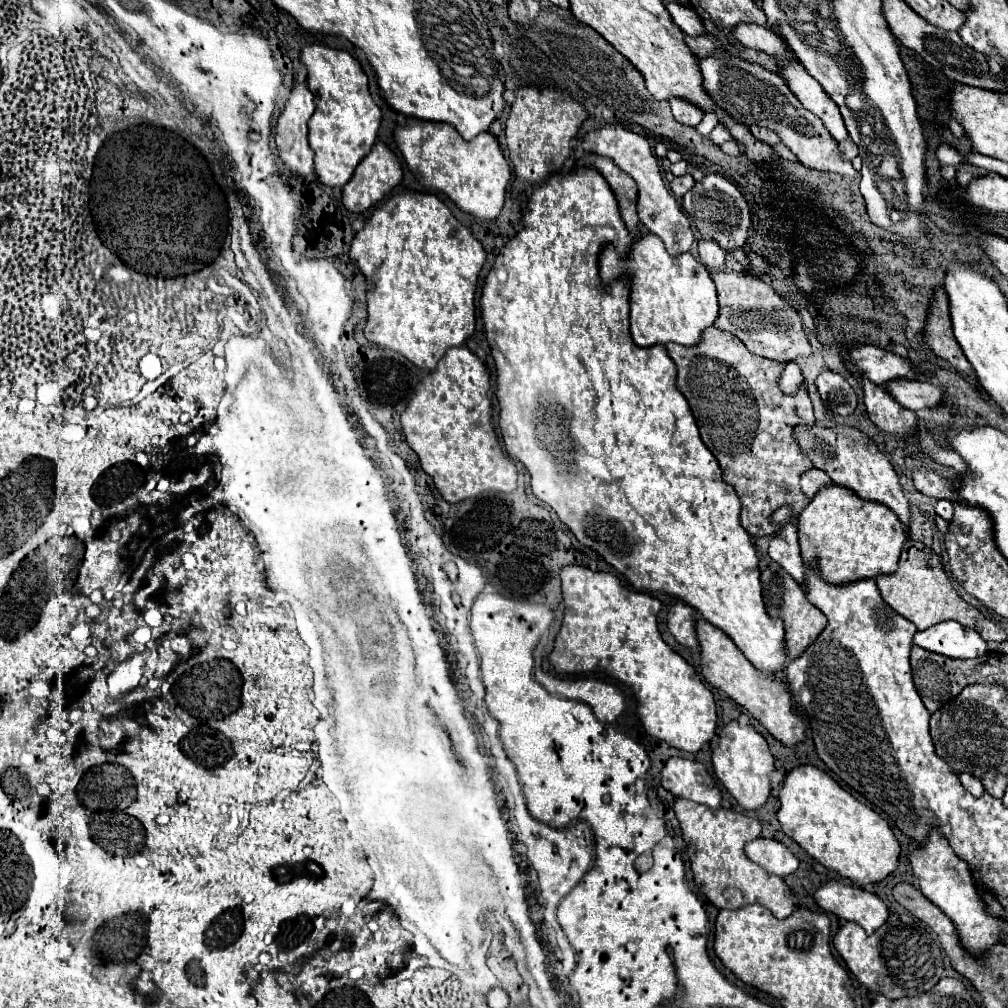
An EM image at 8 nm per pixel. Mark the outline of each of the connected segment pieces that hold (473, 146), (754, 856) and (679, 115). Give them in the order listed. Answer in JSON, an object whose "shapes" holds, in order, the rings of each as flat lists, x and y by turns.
{"shapes":[[[408,118,406,126,396,128,394,140,408,168,414,172,416,180,424,188,444,192,462,212,472,214,476,218,494,220,500,214,506,198,506,186,512,178,512,170,504,152,500,150,498,142,490,132,478,134,474,140,466,142,450,124]],[[756,838,746,844,746,856,774,876,788,876,798,868,798,858,778,840]],[[676,98,676,100,670,100,670,108,672,108,672,114,674,114,674,118,680,122,680,124,684,124,684,126,698,126,700,124,700,120,702,120,702,116,704,116,704,112,700,110,700,108,692,108,692,104,686,104,684,100,680,100,680,98]]]}

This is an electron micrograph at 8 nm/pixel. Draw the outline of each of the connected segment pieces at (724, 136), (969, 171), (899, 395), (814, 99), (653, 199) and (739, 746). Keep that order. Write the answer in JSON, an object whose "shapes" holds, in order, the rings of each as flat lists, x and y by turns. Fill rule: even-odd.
{"shapes":[[[718,124,712,132,710,132,710,136,708,136,710,140,712,140,712,144,716,144,716,146,722,146,726,140,730,140,730,132,722,126,722,124]],[[960,164,958,166,958,174,956,174,956,180,960,186,966,186,972,178,978,178,978,176,986,176,988,172,982,170,982,168,976,168,976,166,968,166,968,164]],[[894,380,888,382,886,388,904,408,910,408,914,412,918,412,920,408,940,406,944,396,944,390,940,386,920,380]],[[786,62,782,64,784,70,780,70,780,74,784,76,788,88,792,90,792,94,800,100,800,104,816,114,818,118,822,118,824,126,828,128,828,132,838,140,846,140,848,132,844,122,840,120,840,112,836,110,834,100,824,92,824,88,818,84,818,80,814,80,800,62]],[[622,126,598,128,586,136,586,142,590,142,594,146,596,154,610,158,622,172,626,172,630,178,634,178,634,182,638,184,638,216,640,216,642,226,648,232,656,234,664,242,668,254,680,256,680,254,688,252,694,242,694,234,690,230,690,220,682,212,674,194,670,190,666,190,666,184,662,180,660,166,658,166,654,152,652,152,650,142,634,132,624,130]],[[736,720,722,728,718,746,712,750,712,766,718,780,738,800,744,810,758,810,770,796,770,774,774,772,774,758,768,742,750,724,740,726]]]}

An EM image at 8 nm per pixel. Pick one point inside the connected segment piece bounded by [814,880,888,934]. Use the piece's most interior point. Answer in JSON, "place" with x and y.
{"place":[852,903]}

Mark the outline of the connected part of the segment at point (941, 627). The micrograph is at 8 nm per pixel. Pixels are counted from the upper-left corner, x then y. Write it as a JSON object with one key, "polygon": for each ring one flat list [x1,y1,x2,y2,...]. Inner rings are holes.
{"polygon":[[954,620,940,622,936,626,930,626,928,630,916,632,914,644,928,652,936,652,952,660,978,658,988,652,986,642,980,638,976,630,966,628]]}

